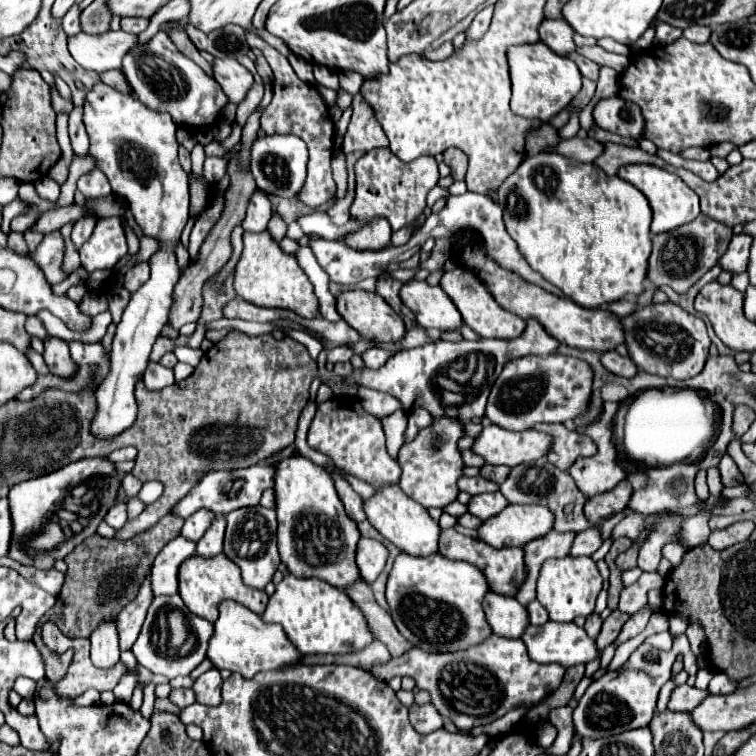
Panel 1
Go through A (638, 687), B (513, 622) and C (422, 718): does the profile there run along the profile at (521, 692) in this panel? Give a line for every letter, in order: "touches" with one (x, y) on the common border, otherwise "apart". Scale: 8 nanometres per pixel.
A: apart
B: touches (505, 636)
C: touches (436, 711)

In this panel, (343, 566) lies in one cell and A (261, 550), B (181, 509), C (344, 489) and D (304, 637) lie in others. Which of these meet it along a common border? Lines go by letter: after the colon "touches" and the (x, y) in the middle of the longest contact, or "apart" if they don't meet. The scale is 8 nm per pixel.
A: touches (276, 535)
B: touches (274, 477)
C: touches (338, 495)
D: touches (317, 579)

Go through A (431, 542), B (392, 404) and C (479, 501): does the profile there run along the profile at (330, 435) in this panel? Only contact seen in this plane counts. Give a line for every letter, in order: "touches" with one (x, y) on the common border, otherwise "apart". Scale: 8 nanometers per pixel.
A: touches (386, 486)
B: touches (366, 410)
C: apart

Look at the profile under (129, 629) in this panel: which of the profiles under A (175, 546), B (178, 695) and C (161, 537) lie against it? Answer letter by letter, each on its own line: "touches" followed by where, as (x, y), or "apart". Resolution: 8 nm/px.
A: touches (150, 586)
B: apart
C: touches (135, 595)

